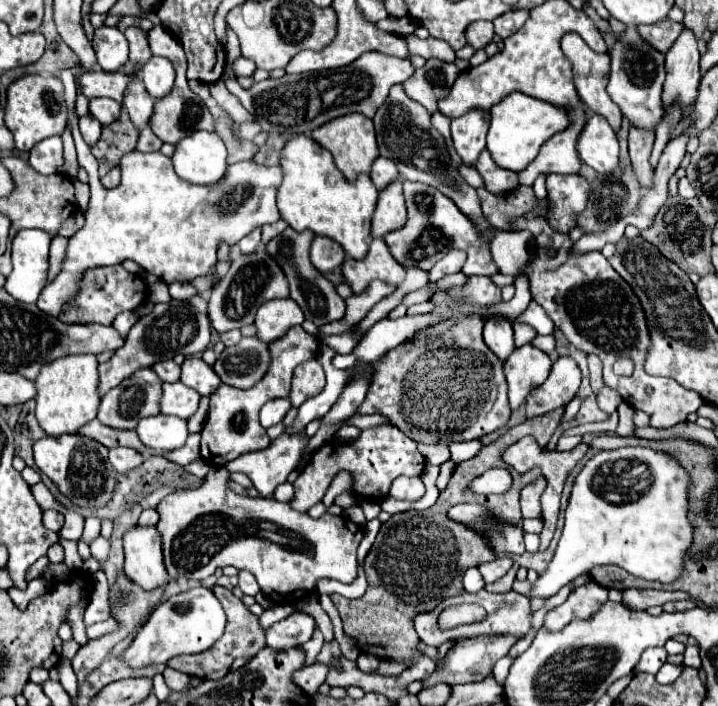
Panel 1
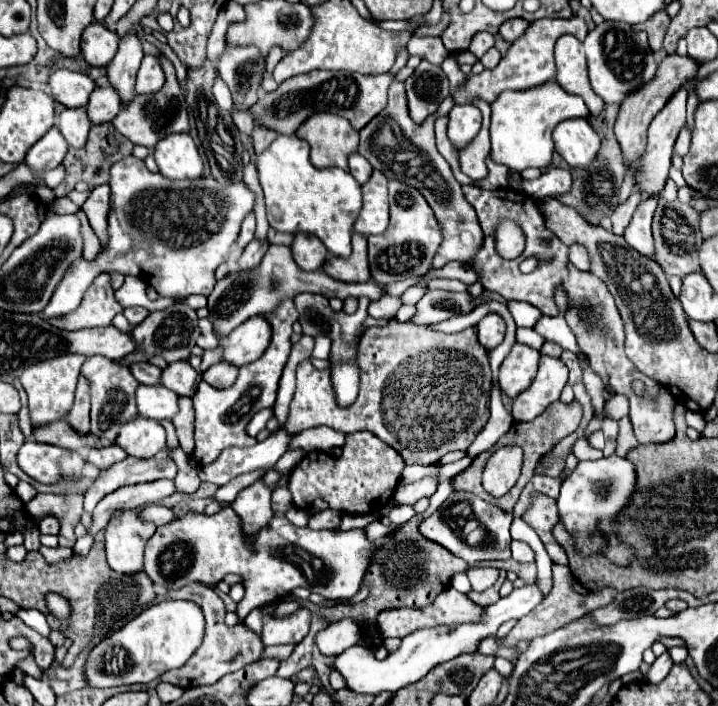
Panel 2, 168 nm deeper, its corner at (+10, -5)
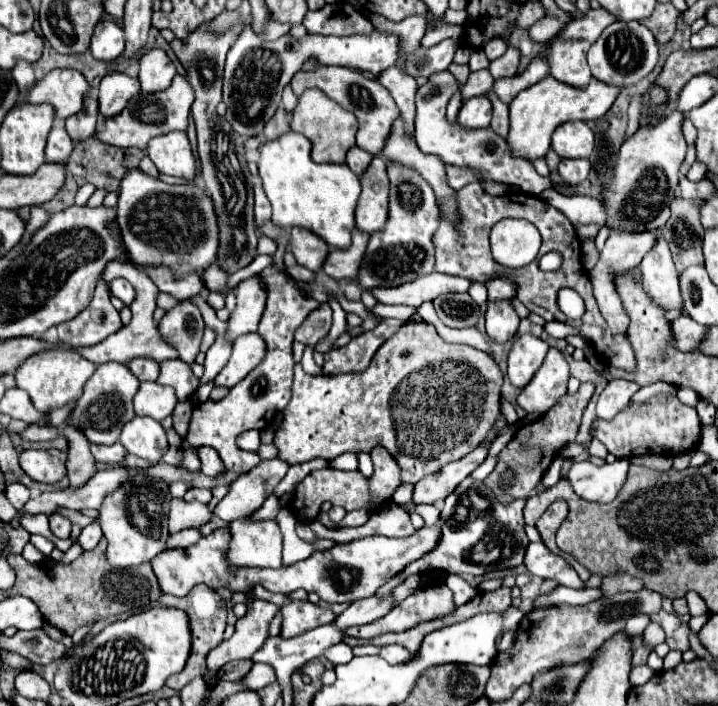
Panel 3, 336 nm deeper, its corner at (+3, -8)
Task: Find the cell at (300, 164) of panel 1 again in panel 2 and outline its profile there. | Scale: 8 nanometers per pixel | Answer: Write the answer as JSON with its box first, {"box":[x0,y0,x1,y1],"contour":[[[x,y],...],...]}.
{"box":[255,135,361,257],"contour":[[[279,135],[261,155],[255,159],[259,183],[265,193],[267,203],[267,221],[273,229],[283,233],[311,233],[317,235],[329,253],[337,257],[349,257],[351,253],[351,235],[353,223],[361,211],[361,185],[351,177],[351,173],[343,169],[317,169],[309,161],[309,145],[301,141],[297,135]]]}

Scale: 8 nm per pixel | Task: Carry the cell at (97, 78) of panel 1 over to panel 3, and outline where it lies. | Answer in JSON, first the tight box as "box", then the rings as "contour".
{"box":[28,68,90,110],"contour":[[[56,68],[46,74],[36,86],[30,90],[28,102],[42,104],[48,102],[56,110],[76,110],[84,108],[84,96],[90,90],[90,84],[78,70]]]}

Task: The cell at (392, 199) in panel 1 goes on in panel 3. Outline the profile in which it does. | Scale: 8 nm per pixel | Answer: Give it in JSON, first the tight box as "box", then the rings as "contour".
{"box":[356,156,390,234],"contour":[[[376,156],[360,182],[362,182],[362,194],[356,208],[356,228],[372,234],[382,230],[388,222],[390,180],[386,162],[380,156]]]}

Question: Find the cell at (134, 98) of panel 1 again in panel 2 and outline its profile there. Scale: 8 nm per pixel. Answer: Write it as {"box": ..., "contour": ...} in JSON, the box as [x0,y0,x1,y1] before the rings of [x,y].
{"box":[107,33,143,103],"contour":[[[129,33],[119,39],[117,55],[111,59],[107,67],[109,83],[117,89],[123,103],[129,103],[133,99],[133,87],[135,87],[135,75],[143,59],[141,41],[137,35]]]}

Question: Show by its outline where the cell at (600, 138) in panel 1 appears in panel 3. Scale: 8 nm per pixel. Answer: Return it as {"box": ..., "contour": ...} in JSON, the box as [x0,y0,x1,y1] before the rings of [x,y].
{"box":[552,122,596,158],"contour":[[[564,122],[552,136],[552,150],[560,158],[590,158],[596,138],[586,122]]]}

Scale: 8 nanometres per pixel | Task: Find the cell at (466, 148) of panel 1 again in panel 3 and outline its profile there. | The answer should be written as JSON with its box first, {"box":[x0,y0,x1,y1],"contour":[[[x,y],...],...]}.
{"box":[458,96,492,130],"contour":[[[476,96],[466,100],[458,114],[458,122],[466,130],[488,128],[490,120],[492,120],[492,104],[486,96]]]}

